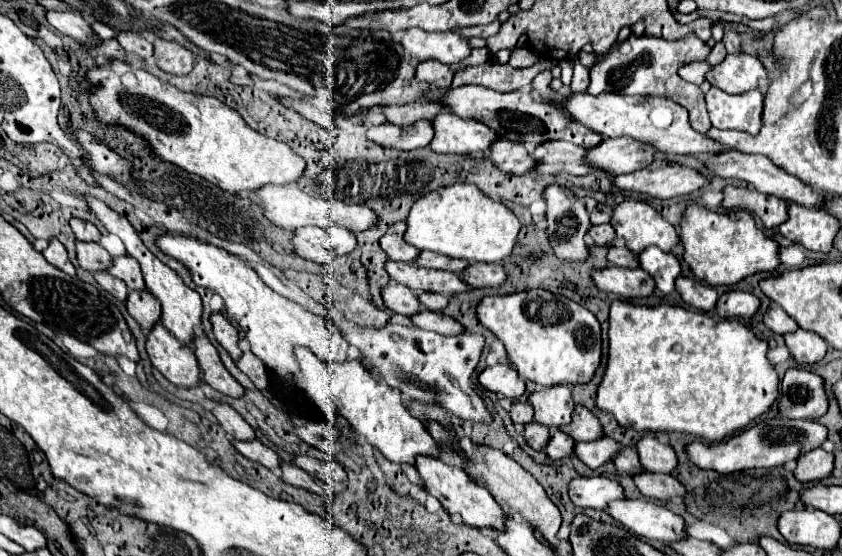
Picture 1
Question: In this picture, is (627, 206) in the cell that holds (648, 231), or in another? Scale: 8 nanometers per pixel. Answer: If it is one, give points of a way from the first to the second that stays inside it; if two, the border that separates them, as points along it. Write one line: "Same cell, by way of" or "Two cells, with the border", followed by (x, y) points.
Same cell, by way of (633, 222)

